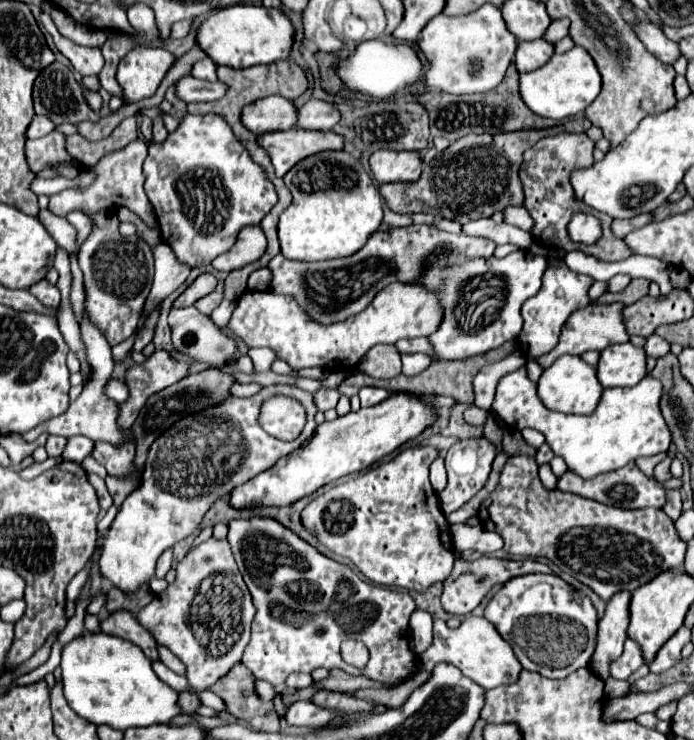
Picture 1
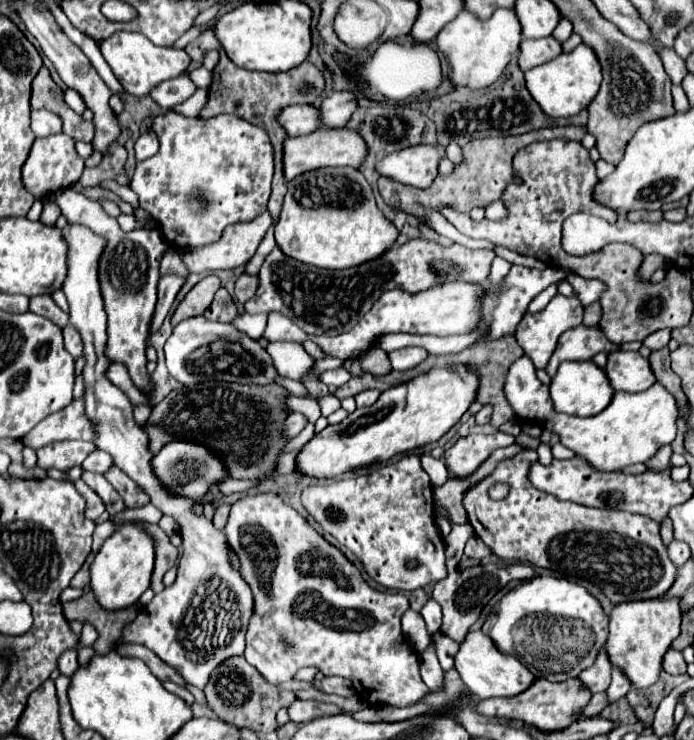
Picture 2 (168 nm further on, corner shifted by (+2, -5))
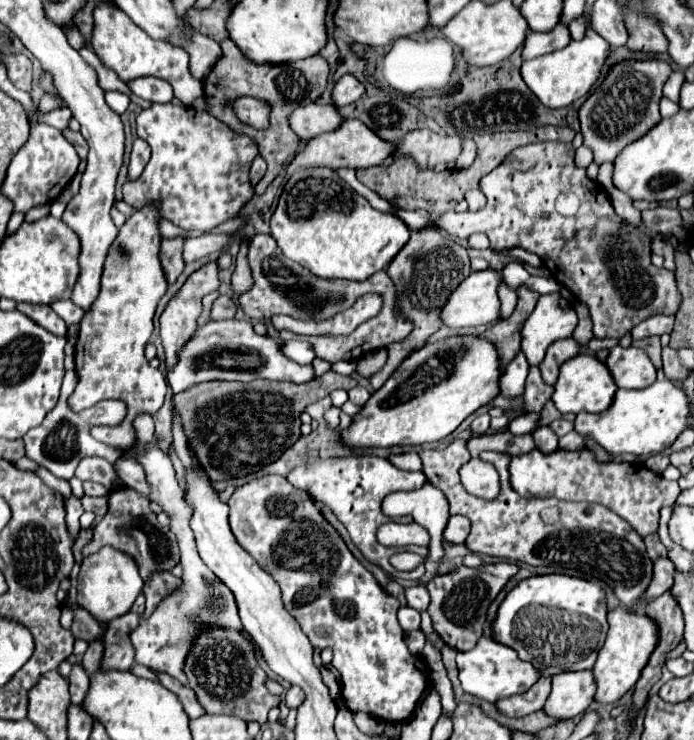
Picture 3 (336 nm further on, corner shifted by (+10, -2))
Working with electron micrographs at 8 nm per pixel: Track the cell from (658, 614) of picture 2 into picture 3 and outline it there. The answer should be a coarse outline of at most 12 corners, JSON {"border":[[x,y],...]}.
{"border":[[609,611],[593,699],[633,689],[657,637],[645,613]]}

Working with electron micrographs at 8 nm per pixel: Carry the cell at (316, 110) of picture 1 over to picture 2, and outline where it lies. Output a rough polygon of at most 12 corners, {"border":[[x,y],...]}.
{"border":[[333,92],[321,104],[321,126],[343,128],[357,102]]}

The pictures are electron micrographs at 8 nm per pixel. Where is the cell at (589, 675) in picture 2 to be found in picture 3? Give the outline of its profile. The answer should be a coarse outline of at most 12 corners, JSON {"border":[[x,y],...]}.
{"border":[[557,673],[545,715],[569,721],[593,703],[593,675]]}

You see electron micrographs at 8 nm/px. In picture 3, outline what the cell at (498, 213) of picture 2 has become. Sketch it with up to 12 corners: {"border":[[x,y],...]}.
{"border":[[479,189],[465,193],[469,211],[483,209],[485,195]]}

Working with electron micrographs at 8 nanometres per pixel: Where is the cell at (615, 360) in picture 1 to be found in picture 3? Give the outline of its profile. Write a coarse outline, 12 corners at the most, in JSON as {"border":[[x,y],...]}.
{"border":[[613,347],[605,363],[621,389],[645,389],[657,369],[643,349]]}

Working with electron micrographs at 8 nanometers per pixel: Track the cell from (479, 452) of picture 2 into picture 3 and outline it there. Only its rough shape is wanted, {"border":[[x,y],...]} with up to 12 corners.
{"border":[[539,413],[511,421],[511,431],[517,435],[531,433],[537,427]]}

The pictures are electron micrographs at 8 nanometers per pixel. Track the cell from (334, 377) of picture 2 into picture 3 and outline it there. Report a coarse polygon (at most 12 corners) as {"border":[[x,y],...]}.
{"border":[[307,341],[283,343],[283,353],[301,365],[315,359],[313,345]]}

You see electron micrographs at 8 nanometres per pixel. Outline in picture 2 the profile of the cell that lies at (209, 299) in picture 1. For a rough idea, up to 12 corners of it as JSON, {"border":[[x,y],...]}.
{"border":[[219,288],[203,316],[231,322],[237,316],[231,294]]}

